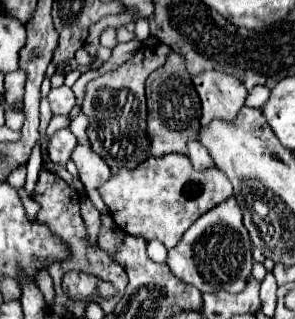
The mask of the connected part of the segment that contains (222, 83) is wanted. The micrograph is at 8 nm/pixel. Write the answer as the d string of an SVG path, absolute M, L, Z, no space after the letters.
M206 71L192 79L194 79L194 87L202 101L200 123L204 127L210 125L212 119L222 119L226 123L232 123L238 111L246 103L248 89L242 87L238 79L222 71Z

